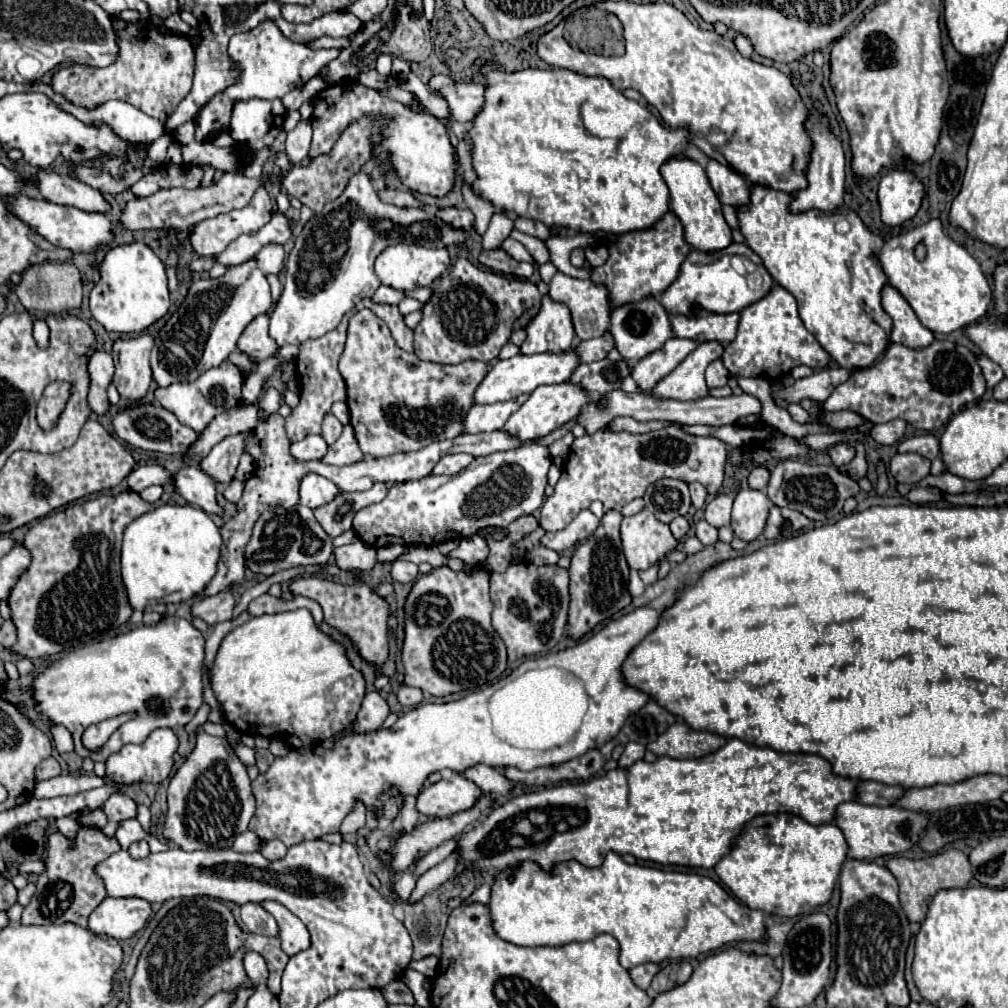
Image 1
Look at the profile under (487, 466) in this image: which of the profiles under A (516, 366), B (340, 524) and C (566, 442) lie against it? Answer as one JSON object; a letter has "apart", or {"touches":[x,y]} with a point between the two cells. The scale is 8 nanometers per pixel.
{"A":"apart","B":{"touches":[368,505]},"C":{"touches":[549,453]}}

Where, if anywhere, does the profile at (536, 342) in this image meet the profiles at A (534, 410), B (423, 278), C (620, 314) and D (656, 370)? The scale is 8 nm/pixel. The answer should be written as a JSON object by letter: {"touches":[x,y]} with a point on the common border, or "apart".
{"A":"apart","B":"apart","C":"apart","D":"apart"}

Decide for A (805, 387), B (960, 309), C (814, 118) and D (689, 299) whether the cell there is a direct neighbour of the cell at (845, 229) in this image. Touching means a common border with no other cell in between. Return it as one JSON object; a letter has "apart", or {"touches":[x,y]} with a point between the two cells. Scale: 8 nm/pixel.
{"A":{"touches":[842,367]},"B":{"touches":[880,262]},"C":{"touches":[803,210]},"D":{"touches":[761,261]}}

